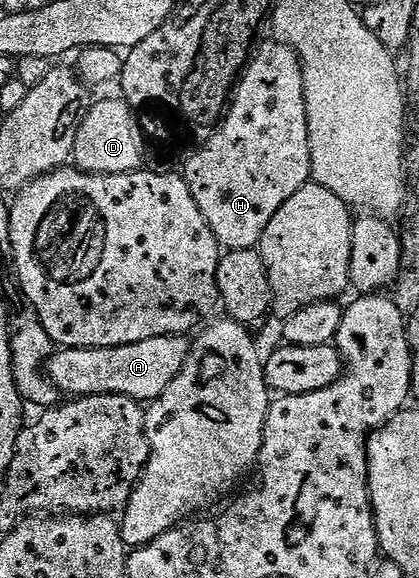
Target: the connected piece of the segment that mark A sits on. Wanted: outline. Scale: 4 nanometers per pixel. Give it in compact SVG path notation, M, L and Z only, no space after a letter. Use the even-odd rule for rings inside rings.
M165 335L148 337L148 341L136 341L132 345L115 347L64 347L55 350L46 362L45 373L54 382L63 396L81 397L83 395L127 395L129 399L153 401L168 389L168 385L184 369L184 361L190 355L192 343L186 335Z

